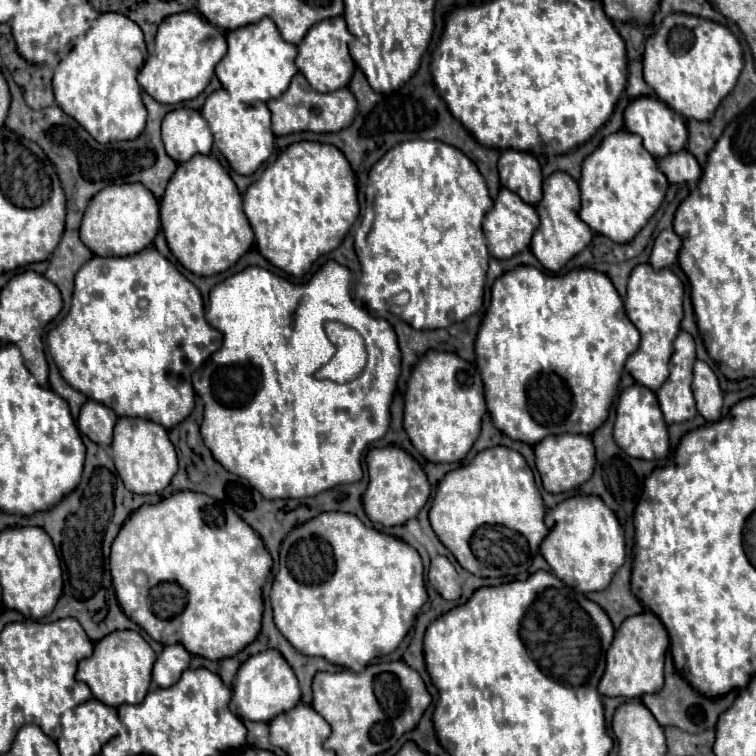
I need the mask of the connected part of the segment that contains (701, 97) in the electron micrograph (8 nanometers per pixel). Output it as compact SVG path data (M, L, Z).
M669 14L655 36L645 44L643 76L659 100L685 118L707 122L727 98L741 74L743 54L729 28L689 14Z

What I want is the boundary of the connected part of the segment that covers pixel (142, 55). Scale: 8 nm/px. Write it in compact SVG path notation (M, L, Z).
M103 14L97 24L75 42L69 56L57 66L53 76L55 100L75 118L99 144L115 140L135 140L145 128L147 110L141 102L137 72L145 64L147 48L141 28L121 14Z

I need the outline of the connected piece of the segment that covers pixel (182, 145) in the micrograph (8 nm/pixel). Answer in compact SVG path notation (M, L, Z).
M189 108L169 112L161 126L165 152L181 164L195 154L211 154L213 136L205 118Z

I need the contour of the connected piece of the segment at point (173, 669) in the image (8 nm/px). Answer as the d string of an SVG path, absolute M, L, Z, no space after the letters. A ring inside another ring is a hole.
M181 644L165 646L153 666L153 682L159 688L169 688L189 668L189 662L191 654Z

